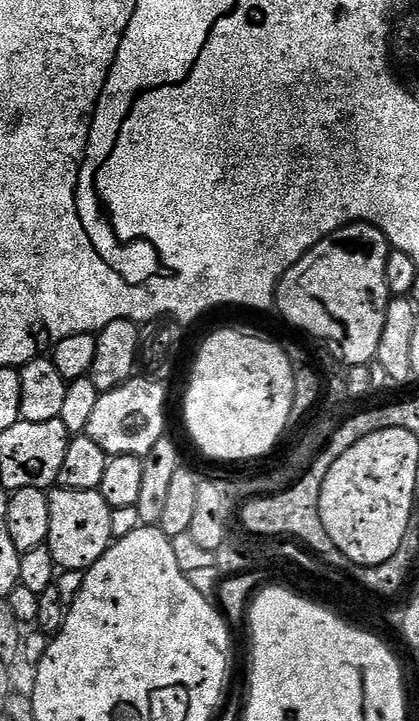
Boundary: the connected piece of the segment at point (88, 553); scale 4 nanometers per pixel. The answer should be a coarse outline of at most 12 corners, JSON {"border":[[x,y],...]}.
{"border":[[97,490],[48,492],[47,548],[84,572],[114,543],[113,508]]}

